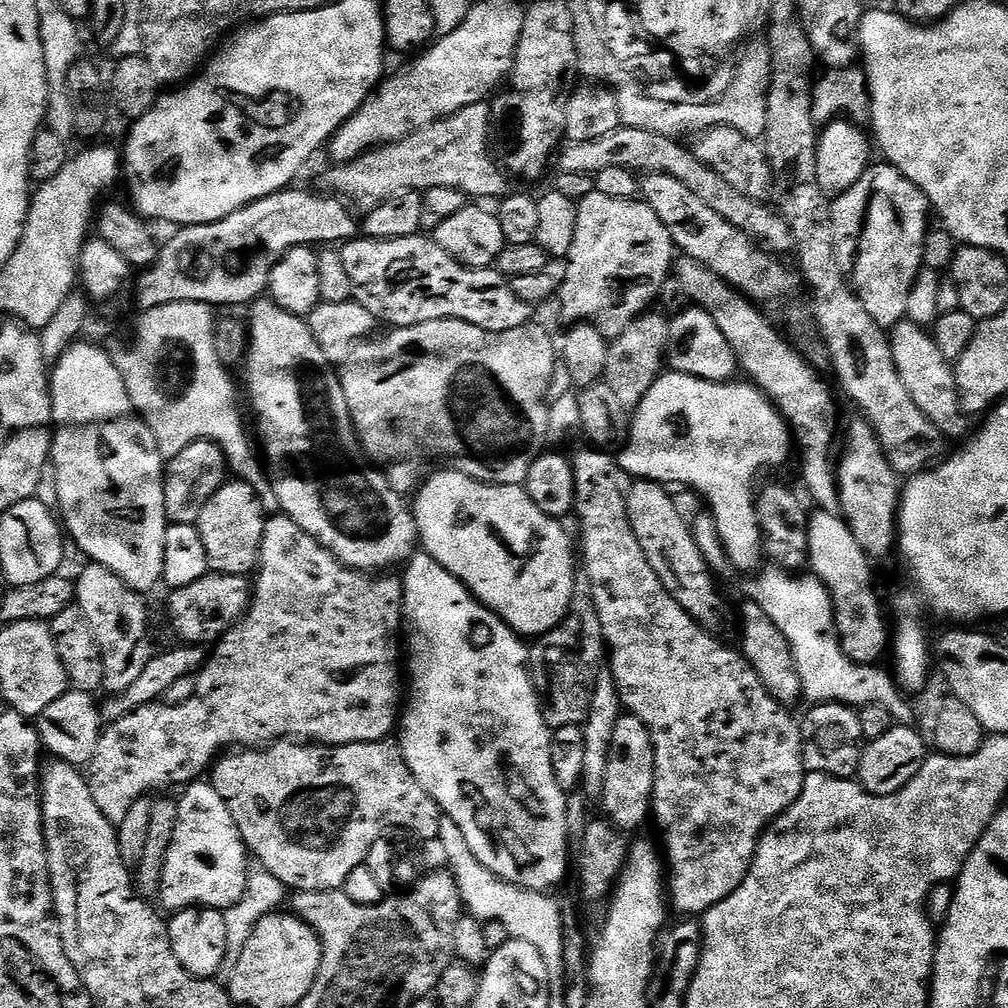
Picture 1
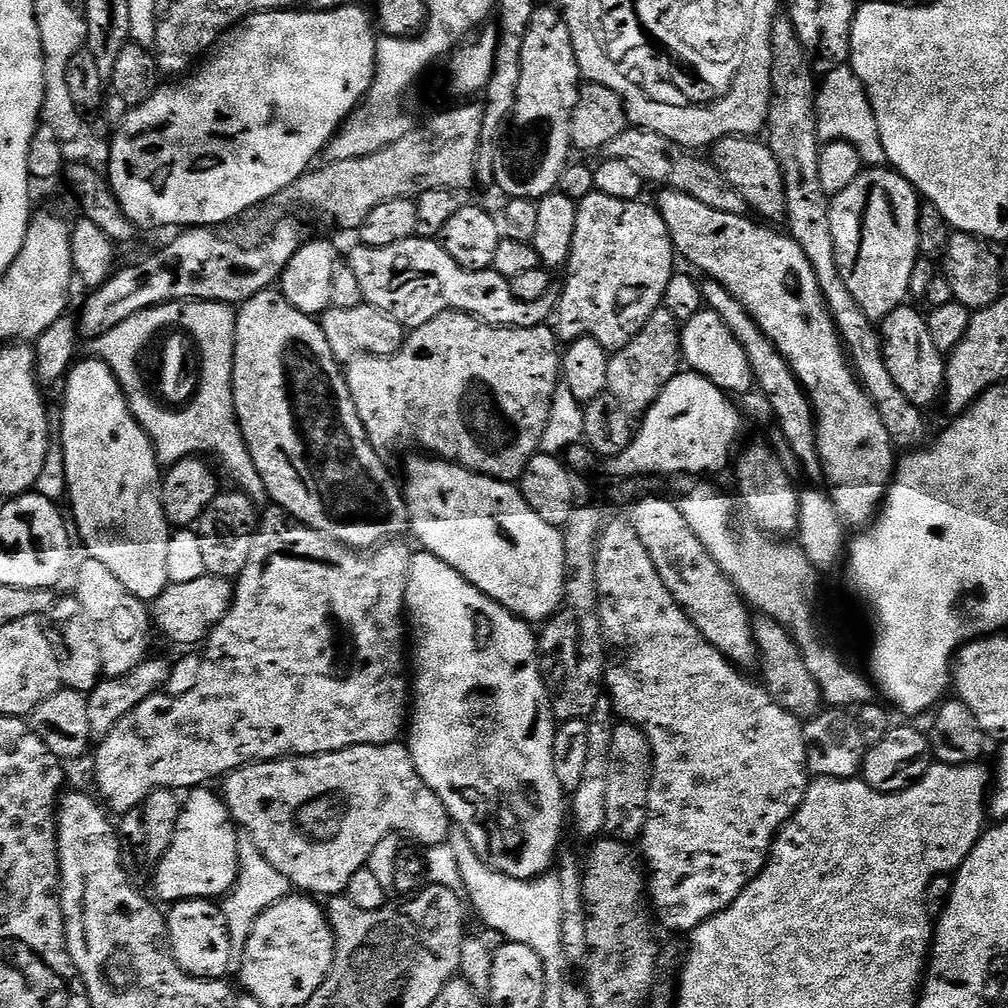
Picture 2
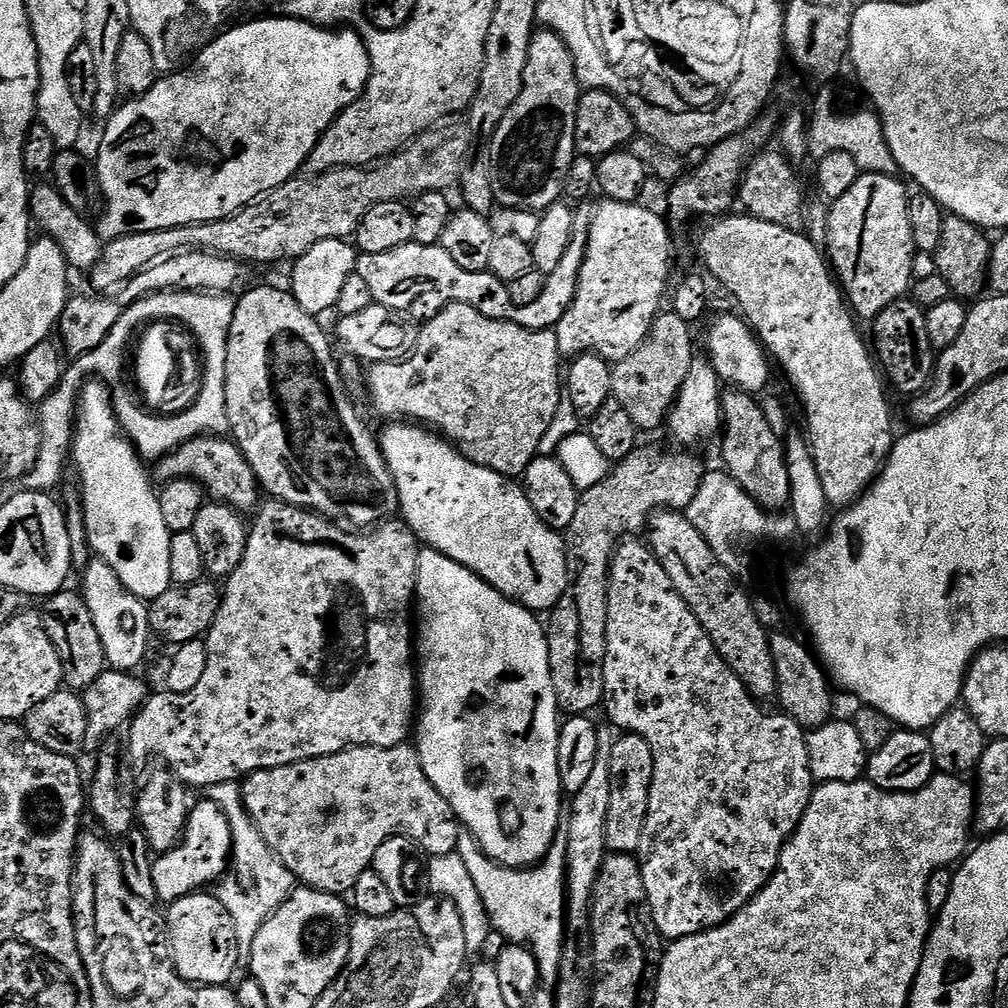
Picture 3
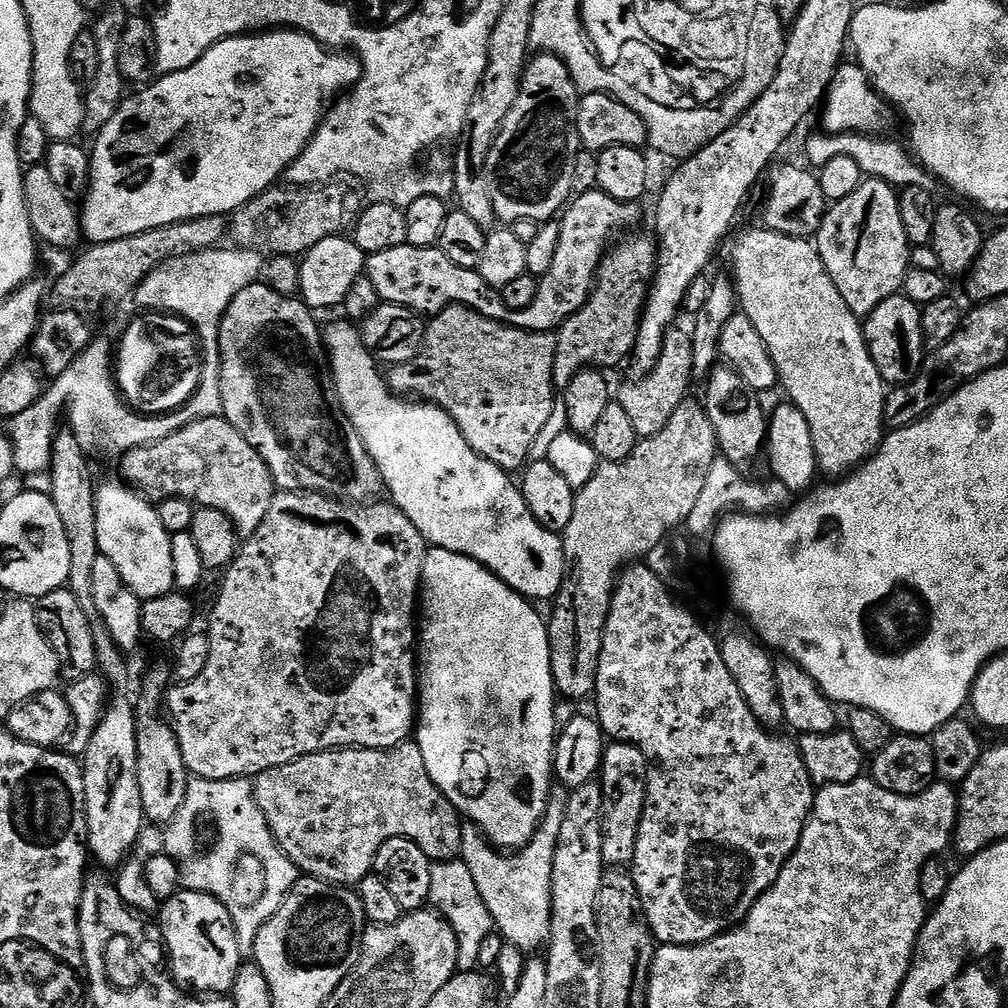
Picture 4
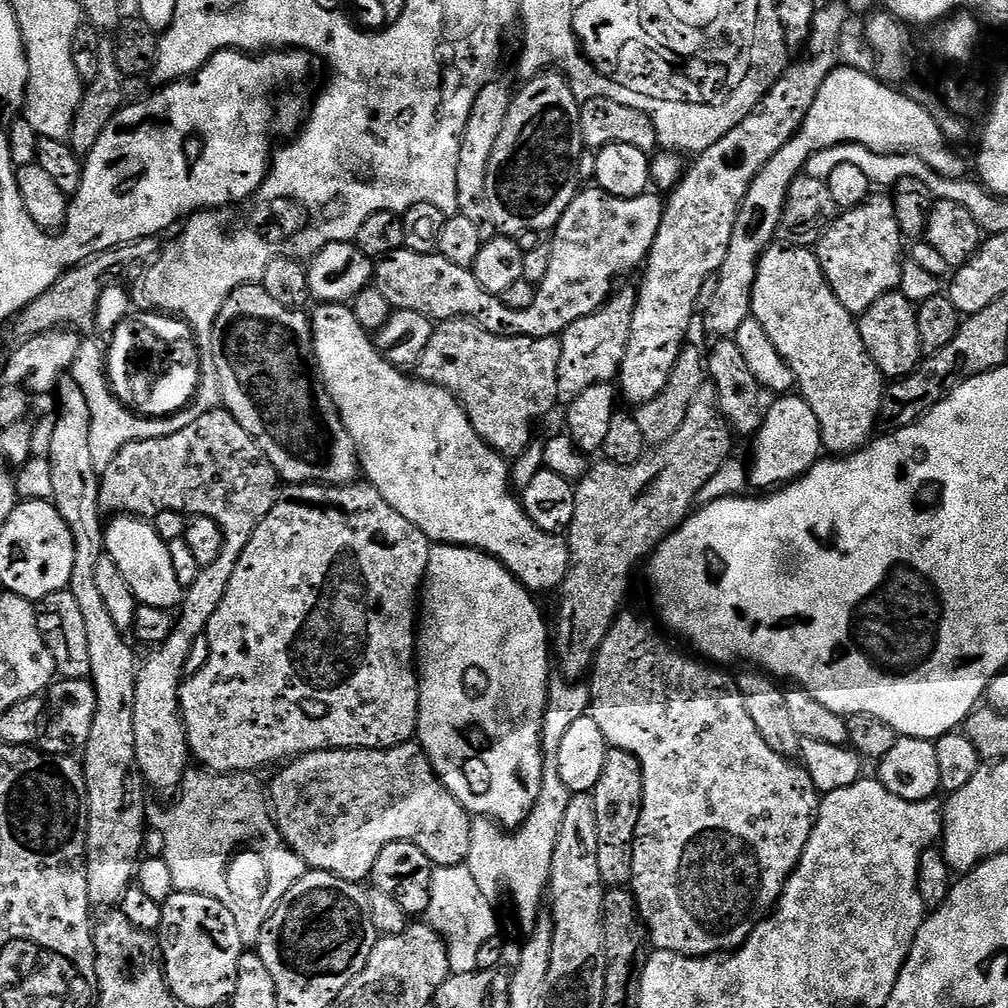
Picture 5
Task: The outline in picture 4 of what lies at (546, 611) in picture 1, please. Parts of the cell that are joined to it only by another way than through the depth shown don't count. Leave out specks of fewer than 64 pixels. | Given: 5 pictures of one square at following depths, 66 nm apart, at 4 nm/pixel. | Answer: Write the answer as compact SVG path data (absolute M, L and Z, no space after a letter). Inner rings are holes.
M340 318L337 324L326 328L322 344L326 349L326 360L332 369L332 381L336 383L342 410L358 430L368 453L374 458L380 476L384 479L387 495L392 495L389 496L391 503L401 508L406 518L410 518L410 522L418 526L429 545L469 556L478 563L485 564L495 576L506 582L506 586L528 600L551 601L556 597L560 587L564 585L566 575L563 541L557 533L546 530L530 514L524 495L514 483L513 477L472 449L449 412L442 410L437 404L405 398L393 392L376 357L366 350L355 323Z

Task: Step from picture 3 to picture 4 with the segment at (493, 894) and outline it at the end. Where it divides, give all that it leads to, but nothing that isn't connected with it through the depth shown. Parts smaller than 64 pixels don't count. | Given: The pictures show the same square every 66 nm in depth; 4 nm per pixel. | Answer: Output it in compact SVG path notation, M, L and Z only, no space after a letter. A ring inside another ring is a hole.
M553 787L548 814L544 817L540 831L519 852L496 851L476 824L463 823L460 858L470 868L499 935L511 947L525 954L537 953L534 951L542 950L551 941L554 850L558 844L558 834L562 834L562 818L566 814L567 801L568 792L563 787Z

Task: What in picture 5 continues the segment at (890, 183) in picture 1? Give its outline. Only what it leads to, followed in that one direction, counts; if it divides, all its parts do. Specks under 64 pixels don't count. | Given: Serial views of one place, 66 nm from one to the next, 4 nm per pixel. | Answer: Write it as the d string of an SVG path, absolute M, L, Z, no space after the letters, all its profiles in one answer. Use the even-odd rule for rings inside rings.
M872 194L858 206L841 211L814 245L814 251L834 298L859 318L882 294L899 289L903 243L891 195Z

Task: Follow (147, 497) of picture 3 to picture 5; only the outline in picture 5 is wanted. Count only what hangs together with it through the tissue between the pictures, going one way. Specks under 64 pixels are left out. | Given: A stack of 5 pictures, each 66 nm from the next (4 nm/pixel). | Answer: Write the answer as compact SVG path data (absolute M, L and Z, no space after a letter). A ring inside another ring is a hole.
M120 514L107 525L104 533L104 551L122 570L122 578L130 582L140 604L149 604L159 608L175 609L183 600L185 589L180 587L178 577L174 575L174 562L170 562L168 541L158 534L155 523L147 519Z

